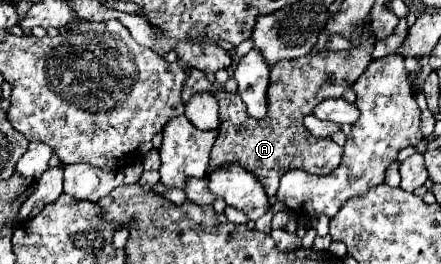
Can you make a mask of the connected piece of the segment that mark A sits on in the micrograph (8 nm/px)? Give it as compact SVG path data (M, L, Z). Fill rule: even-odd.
M371 18L365 20L365 28L359 36L351 36L351 50L343 52L311 52L309 56L301 56L297 60L281 60L281 64L273 64L269 76L269 114L261 120L253 120L245 112L245 104L239 94L229 94L225 90L217 90L203 72L189 70L181 99L187 103L191 92L211 92L219 102L219 136L211 150L211 160L207 172L213 172L217 166L225 164L241 164L247 172L253 172L257 180L265 186L267 196L275 196L279 188L279 178L289 170L305 170L309 174L329 174L333 172L343 156L343 148L333 144L329 138L315 138L305 126L303 116L311 114L313 106L323 102L325 98L341 96L349 88L349 80L357 80L369 62L373 60L373 46L377 42L375 36L365 40L365 32L369 32Z

